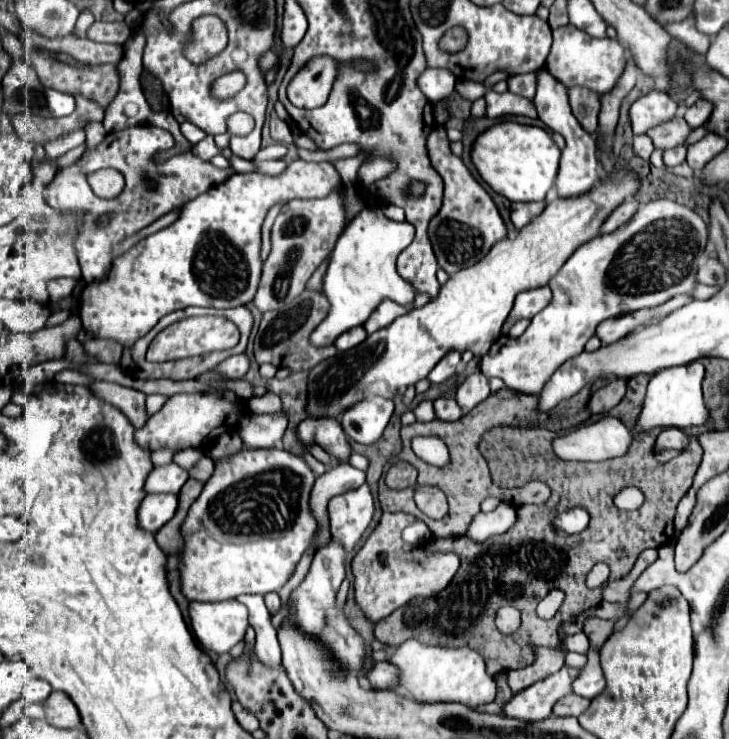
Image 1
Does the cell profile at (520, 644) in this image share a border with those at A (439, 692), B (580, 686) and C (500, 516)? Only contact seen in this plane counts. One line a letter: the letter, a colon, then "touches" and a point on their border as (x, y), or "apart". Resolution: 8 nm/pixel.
A: touches (450, 646)
B: apart
C: touches (494, 535)

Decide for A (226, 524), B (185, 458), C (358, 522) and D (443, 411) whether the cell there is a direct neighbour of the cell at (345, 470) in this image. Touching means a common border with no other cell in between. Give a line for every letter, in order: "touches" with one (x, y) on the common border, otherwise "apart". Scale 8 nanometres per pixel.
A: touches (310, 505)
B: apart
C: touches (339, 494)
D: apart

